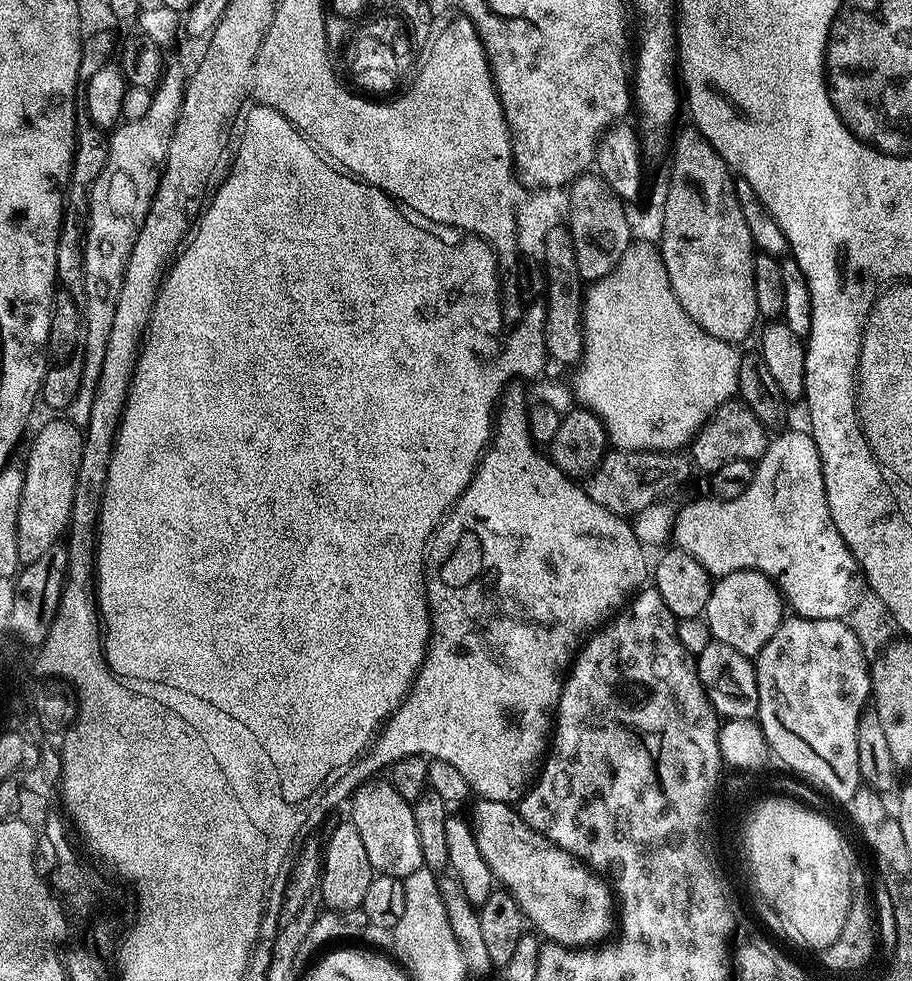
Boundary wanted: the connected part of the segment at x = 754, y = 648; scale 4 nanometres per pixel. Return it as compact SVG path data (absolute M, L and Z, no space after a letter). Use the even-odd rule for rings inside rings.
M744 568L741 572L721 576L713 583L710 602L706 606L704 616L714 640L726 642L726 646L734 646L734 650L752 658L764 649L766 642L774 638L778 626L784 623L786 604L776 582L765 572Z

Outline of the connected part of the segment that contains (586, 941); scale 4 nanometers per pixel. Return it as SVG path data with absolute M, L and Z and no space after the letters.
M483 798L475 802L470 825L476 850L492 873L493 881L516 900L525 921L554 944L588 946L599 941L596 939L608 924L610 890L605 881L593 875L569 852L563 852L528 828L511 803Z

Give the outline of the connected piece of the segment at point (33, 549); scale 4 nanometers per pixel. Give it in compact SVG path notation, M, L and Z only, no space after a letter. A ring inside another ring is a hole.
M52 419L56 420L37 430L28 448L28 457L22 461L24 485L22 502L18 506L18 558L21 565L38 562L38 558L42 558L50 546L61 543L70 528L72 503L76 497L76 477L80 474L86 436L71 420Z

